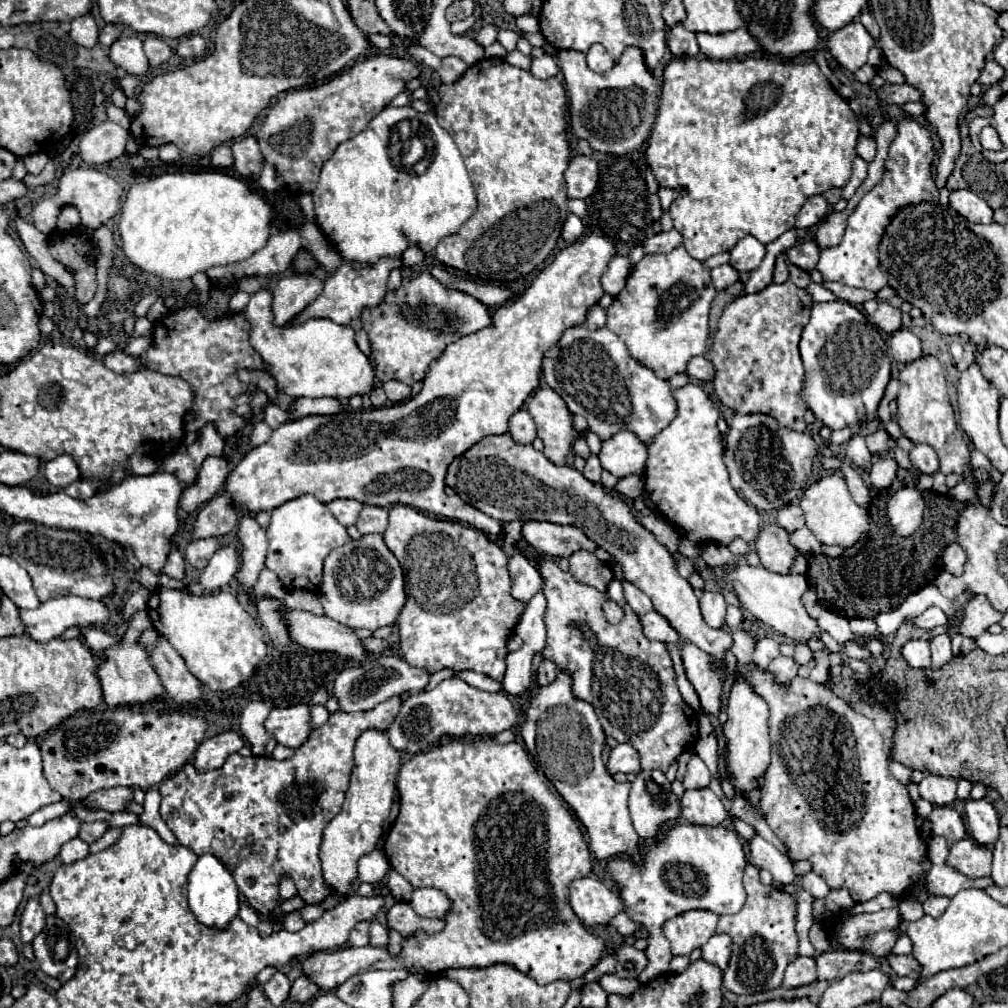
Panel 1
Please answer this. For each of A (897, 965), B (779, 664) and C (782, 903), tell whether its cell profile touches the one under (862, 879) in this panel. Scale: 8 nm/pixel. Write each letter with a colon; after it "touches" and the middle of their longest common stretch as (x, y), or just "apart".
A: apart
B: touches (778, 682)
C: apart

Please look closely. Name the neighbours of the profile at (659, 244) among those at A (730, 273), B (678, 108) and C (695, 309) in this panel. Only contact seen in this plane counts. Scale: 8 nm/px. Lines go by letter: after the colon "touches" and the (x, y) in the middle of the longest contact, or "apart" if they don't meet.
A: apart
B: touches (680, 234)
C: touches (664, 252)

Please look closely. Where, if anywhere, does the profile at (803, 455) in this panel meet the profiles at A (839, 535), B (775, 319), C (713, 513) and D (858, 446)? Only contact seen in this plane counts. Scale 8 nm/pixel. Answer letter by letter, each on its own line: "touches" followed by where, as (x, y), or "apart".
A: touches (802, 494)
B: touches (772, 418)
C: touches (730, 481)
D: apart

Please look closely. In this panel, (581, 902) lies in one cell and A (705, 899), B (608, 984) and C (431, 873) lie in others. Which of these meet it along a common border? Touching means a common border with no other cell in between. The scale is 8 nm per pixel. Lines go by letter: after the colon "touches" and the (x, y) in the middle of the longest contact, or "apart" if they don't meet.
A: touches (622, 902)
B: apart
C: touches (570, 903)

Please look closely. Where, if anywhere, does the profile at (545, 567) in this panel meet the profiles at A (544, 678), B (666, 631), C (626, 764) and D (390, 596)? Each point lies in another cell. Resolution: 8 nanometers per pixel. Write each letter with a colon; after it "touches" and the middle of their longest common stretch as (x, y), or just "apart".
A: touches (552, 662)
B: touches (646, 636)
C: touches (634, 750)
D: apart

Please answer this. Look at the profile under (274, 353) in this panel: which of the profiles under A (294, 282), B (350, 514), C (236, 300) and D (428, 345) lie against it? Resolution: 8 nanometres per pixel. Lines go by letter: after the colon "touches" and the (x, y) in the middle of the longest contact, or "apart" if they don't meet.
A: touches (273, 313)
B: apart
C: touches (247, 302)
D: touches (372, 370)

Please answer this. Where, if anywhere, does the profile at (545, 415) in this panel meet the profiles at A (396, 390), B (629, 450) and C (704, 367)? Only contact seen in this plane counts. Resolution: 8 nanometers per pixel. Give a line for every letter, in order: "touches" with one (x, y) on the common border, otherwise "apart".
A: apart
B: apart
C: apart

